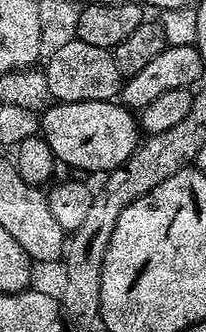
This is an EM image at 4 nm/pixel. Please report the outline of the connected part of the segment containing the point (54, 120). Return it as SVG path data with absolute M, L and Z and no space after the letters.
M118 100L55 101L41 111L40 134L46 139L48 147L62 166L101 175L116 169L120 164L124 164L124 160L128 160L128 156L132 156L140 141L140 122L135 111L123 106Z

